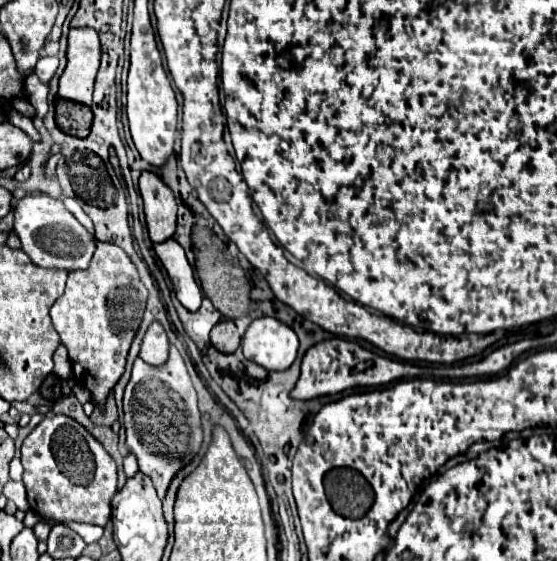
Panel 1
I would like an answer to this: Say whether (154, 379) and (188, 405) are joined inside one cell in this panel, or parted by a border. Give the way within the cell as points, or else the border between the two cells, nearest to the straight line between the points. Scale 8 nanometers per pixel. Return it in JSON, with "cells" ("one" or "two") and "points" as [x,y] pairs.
{"cells":"one","points":[[162,375],[186,396]]}

